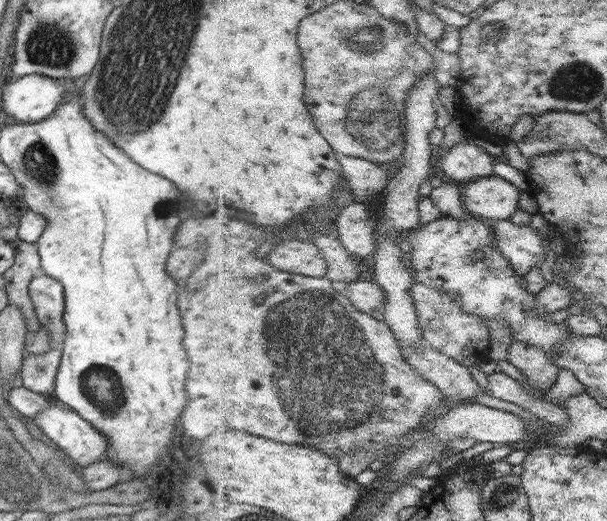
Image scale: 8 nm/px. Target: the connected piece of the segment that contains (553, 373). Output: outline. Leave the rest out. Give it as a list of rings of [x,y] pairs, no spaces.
[[[513,339],[509,349],[508,359],[528,379],[534,381],[541,393],[546,392],[555,385],[561,373],[560,365],[554,361],[545,350],[531,344],[526,345],[521,340]]]

